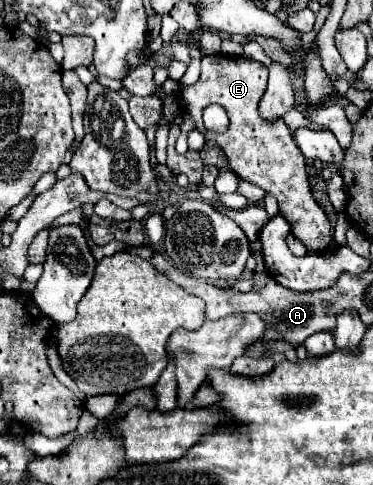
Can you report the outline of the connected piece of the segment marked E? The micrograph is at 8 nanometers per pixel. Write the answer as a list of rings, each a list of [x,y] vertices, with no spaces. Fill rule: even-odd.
[[[225,54],[203,56],[201,60],[201,76],[191,86],[179,88],[179,106],[183,114],[189,114],[195,120],[197,130],[205,136],[205,140],[213,140],[229,160],[231,170],[273,194],[279,202],[279,214],[289,222],[291,234],[295,234],[311,252],[325,250],[333,236],[331,224],[327,220],[325,210],[315,202],[309,174],[305,166],[305,156],[299,152],[287,124],[283,118],[265,120],[259,114],[259,100],[267,90],[267,66],[257,64],[247,58],[235,58]],[[209,104],[219,104],[227,110],[229,130],[225,134],[213,134],[203,126],[201,114]]]

